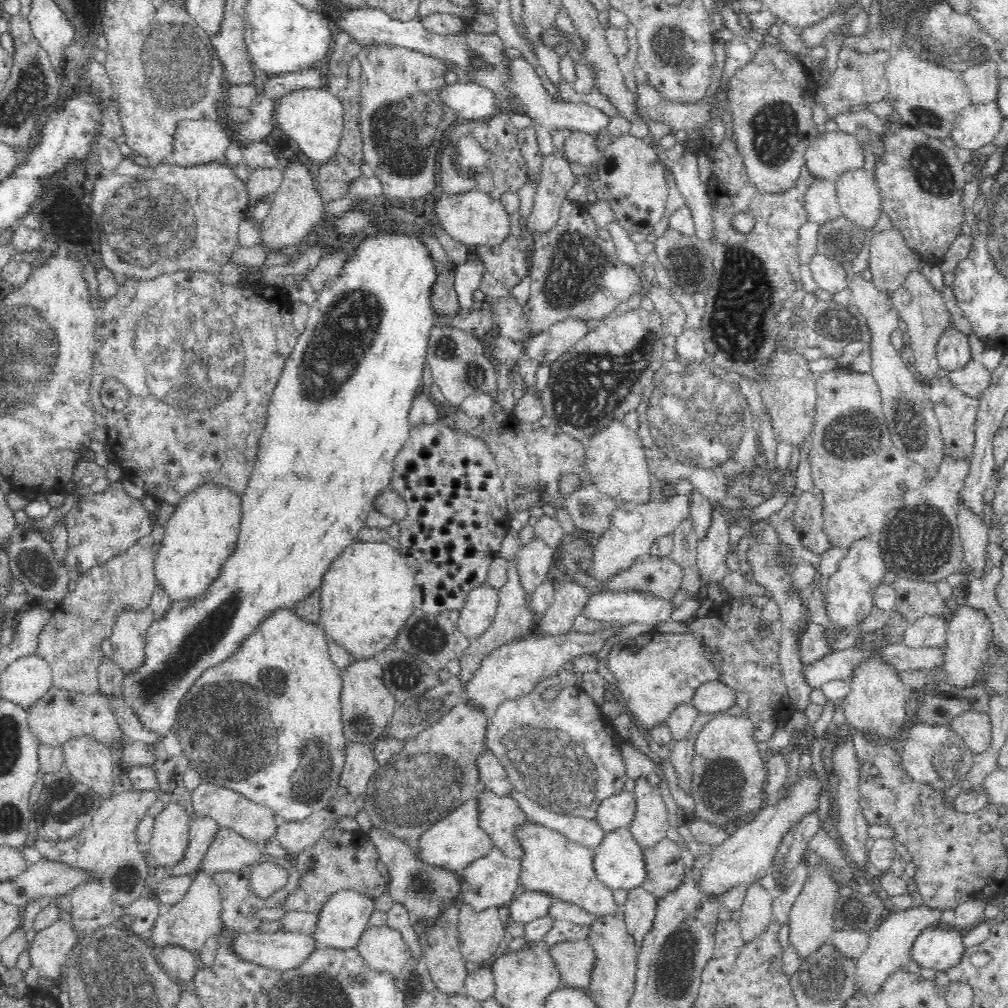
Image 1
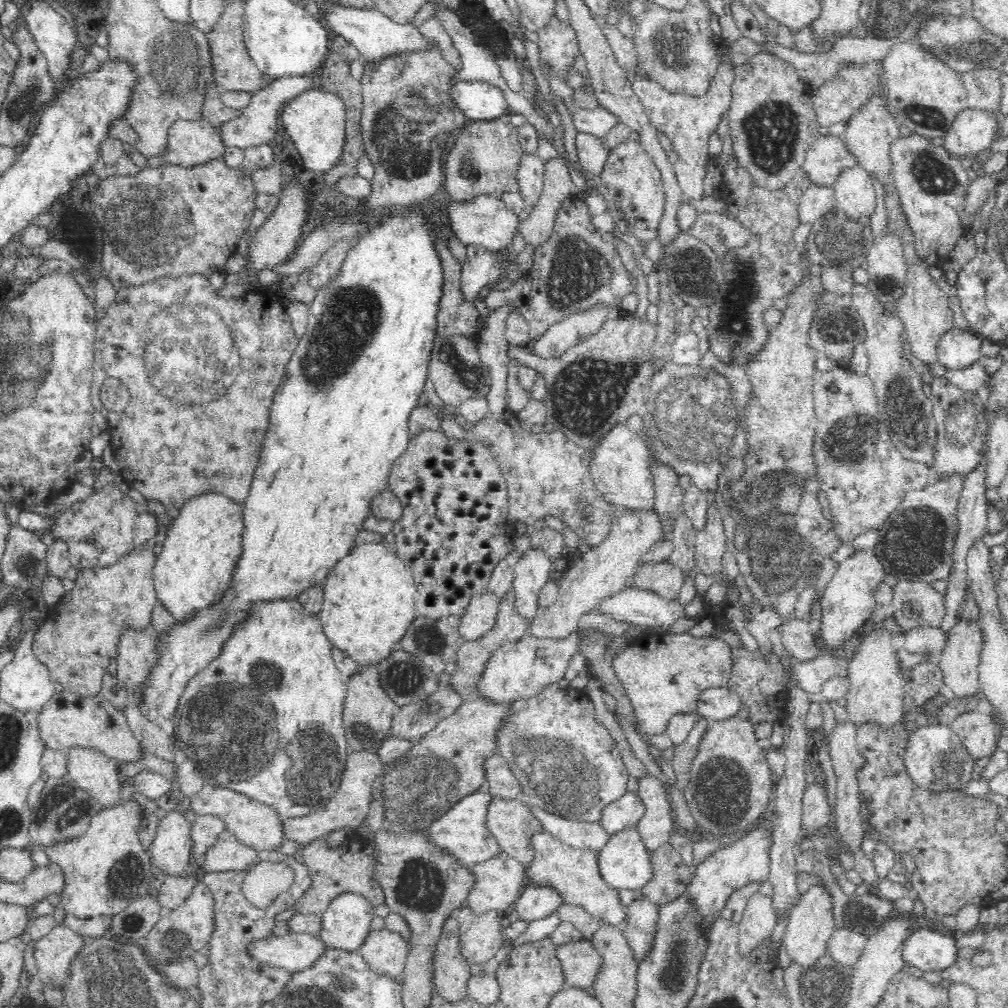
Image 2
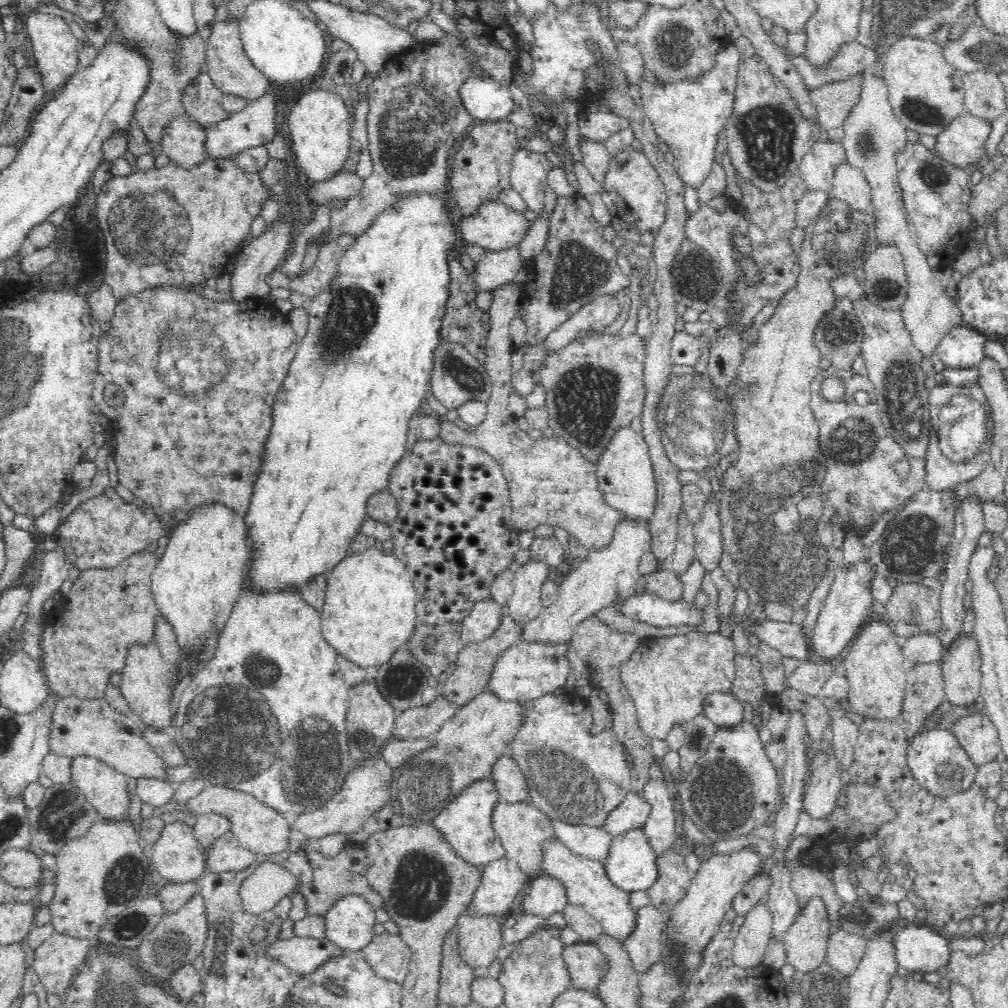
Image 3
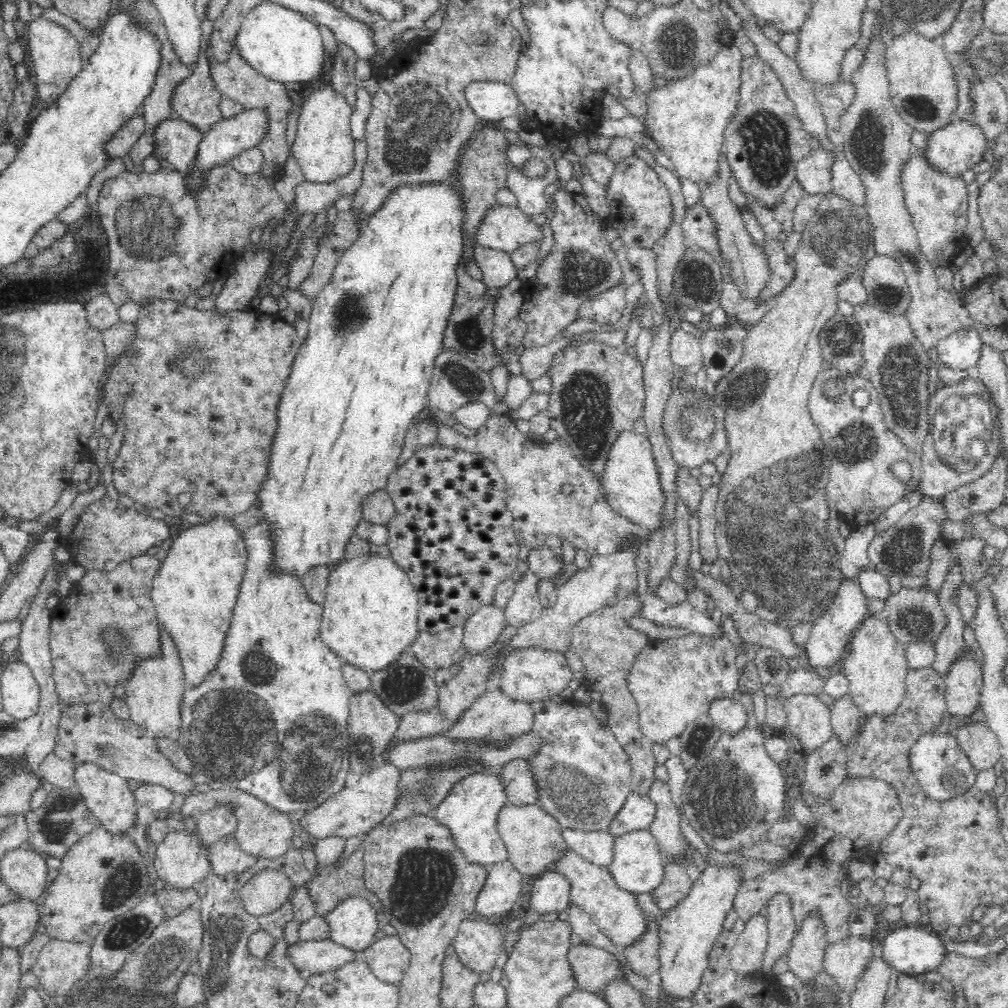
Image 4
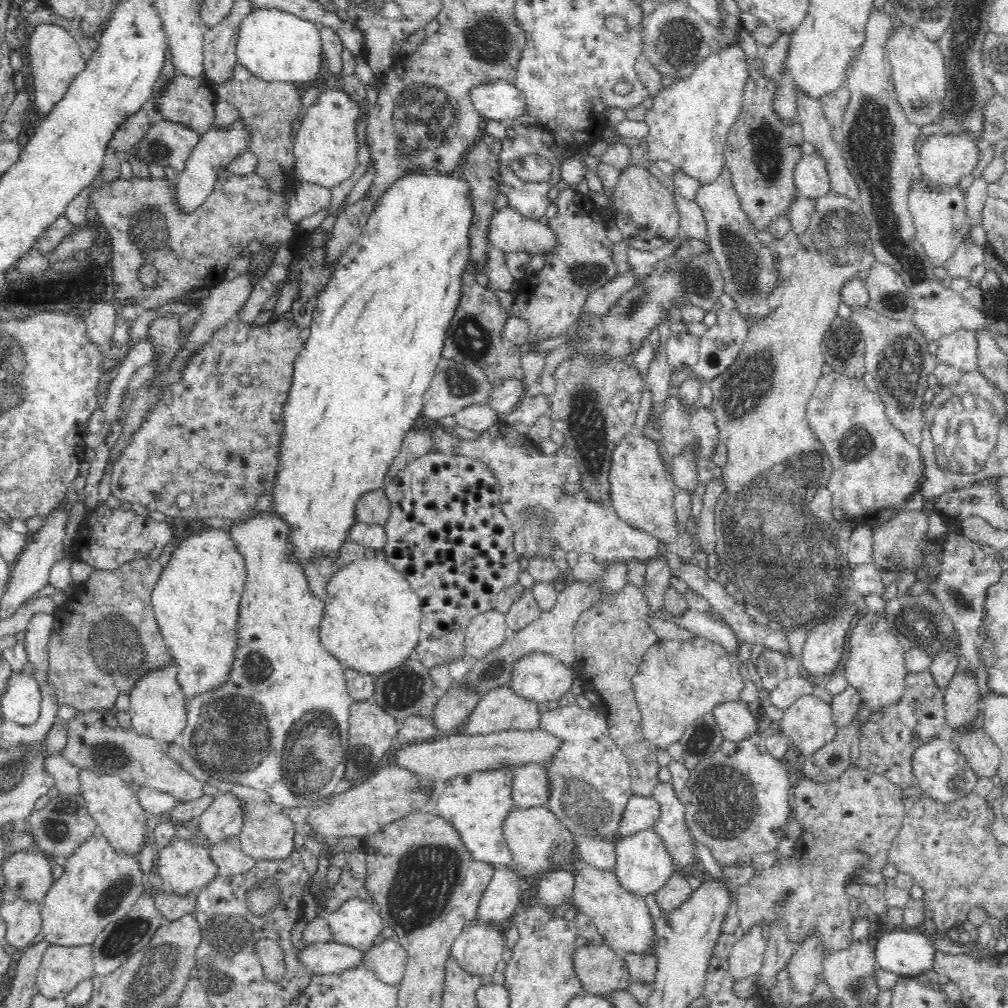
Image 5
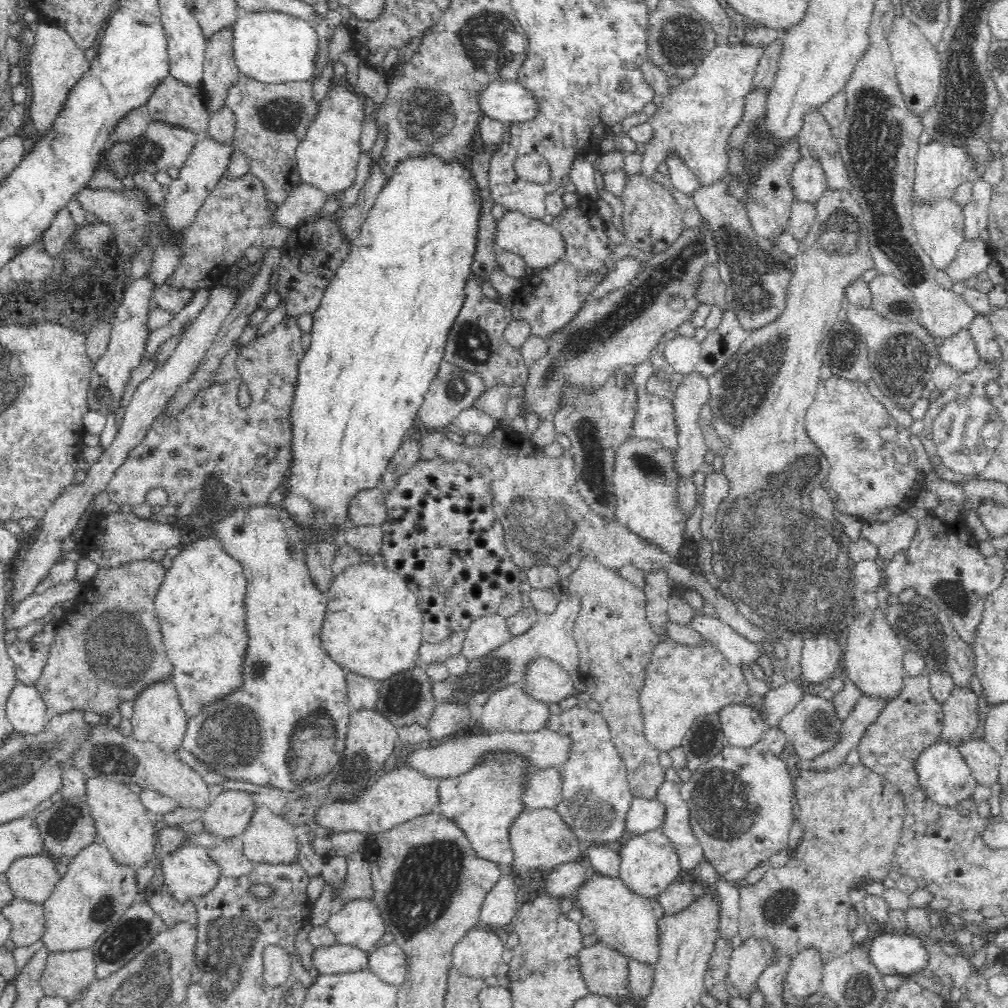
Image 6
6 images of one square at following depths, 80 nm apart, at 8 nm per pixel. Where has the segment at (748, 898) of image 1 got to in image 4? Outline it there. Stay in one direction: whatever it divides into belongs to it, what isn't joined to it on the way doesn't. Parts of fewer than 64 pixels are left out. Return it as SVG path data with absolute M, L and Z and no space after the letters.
M754 914L745 920L744 930L738 935L730 950L732 969L740 974L757 974L763 970L764 954L768 940L768 920L764 914Z

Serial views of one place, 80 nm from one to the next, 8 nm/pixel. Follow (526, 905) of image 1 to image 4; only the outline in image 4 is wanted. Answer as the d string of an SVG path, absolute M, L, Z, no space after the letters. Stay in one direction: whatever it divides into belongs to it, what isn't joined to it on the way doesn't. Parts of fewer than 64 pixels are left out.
M551 870L542 873L540 876L534 877L532 891L530 892L530 910L538 915L546 915L566 911L572 904L570 899L570 883L560 874L556 874Z

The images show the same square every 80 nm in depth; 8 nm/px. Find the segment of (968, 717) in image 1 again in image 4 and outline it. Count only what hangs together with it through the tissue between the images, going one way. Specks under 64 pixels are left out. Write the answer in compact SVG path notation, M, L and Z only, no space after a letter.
M965 719L962 726L956 728L955 737L978 772L992 768L1002 759L998 737L986 719L969 722Z

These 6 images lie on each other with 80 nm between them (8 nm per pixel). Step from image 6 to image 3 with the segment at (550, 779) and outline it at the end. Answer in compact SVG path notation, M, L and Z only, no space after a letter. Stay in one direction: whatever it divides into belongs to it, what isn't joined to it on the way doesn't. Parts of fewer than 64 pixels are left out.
M499 756L491 766L491 781L500 800L509 803L528 801L524 778L517 772L517 766L508 756Z

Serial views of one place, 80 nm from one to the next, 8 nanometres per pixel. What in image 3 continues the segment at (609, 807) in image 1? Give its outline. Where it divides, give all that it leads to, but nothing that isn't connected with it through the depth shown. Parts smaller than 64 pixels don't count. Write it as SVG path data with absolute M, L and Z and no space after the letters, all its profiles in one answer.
M632 790L612 809L608 810L603 827L611 837L630 829L640 829L649 815L649 804Z

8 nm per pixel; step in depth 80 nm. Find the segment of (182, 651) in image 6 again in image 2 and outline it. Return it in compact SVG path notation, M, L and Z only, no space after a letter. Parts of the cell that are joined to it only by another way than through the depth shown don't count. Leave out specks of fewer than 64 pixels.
M215 491L188 498L179 510L153 568L156 596L164 601L176 621L192 616L221 596L241 553L243 529L243 506Z

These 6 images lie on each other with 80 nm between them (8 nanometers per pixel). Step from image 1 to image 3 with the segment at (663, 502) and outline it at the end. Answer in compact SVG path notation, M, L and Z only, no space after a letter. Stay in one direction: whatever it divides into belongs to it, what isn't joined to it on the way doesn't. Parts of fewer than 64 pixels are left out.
M622 514L613 528L612 538L600 550L588 550L588 556L577 563L575 570L559 582L556 605L542 608L540 614L523 625L524 640L539 640L548 644L571 640L576 626L605 606L613 606L622 597L634 594L640 588L638 573L640 558L652 549L652 531L648 520L638 520Z

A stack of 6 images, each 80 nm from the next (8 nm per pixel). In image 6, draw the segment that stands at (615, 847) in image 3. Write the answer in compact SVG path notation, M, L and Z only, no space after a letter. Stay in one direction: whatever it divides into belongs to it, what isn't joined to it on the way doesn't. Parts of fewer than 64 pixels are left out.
M652 829L640 835L626 837L621 844L615 846L620 856L619 878L628 890L644 897L654 897L680 875L680 861L672 849L667 837L660 829Z

